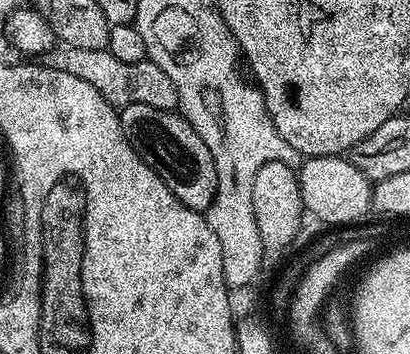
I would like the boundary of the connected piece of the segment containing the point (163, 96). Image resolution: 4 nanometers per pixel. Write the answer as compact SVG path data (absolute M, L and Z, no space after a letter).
M58 46L49 53L49 63L55 68L63 68L68 74L76 74L76 78L84 78L88 86L96 86L100 94L115 109L127 108L129 104L143 104L156 106L156 110L175 111L178 108L178 95L176 86L172 86L172 78L160 70L151 60L144 59L140 62L120 62L105 48L100 50L80 50Z

